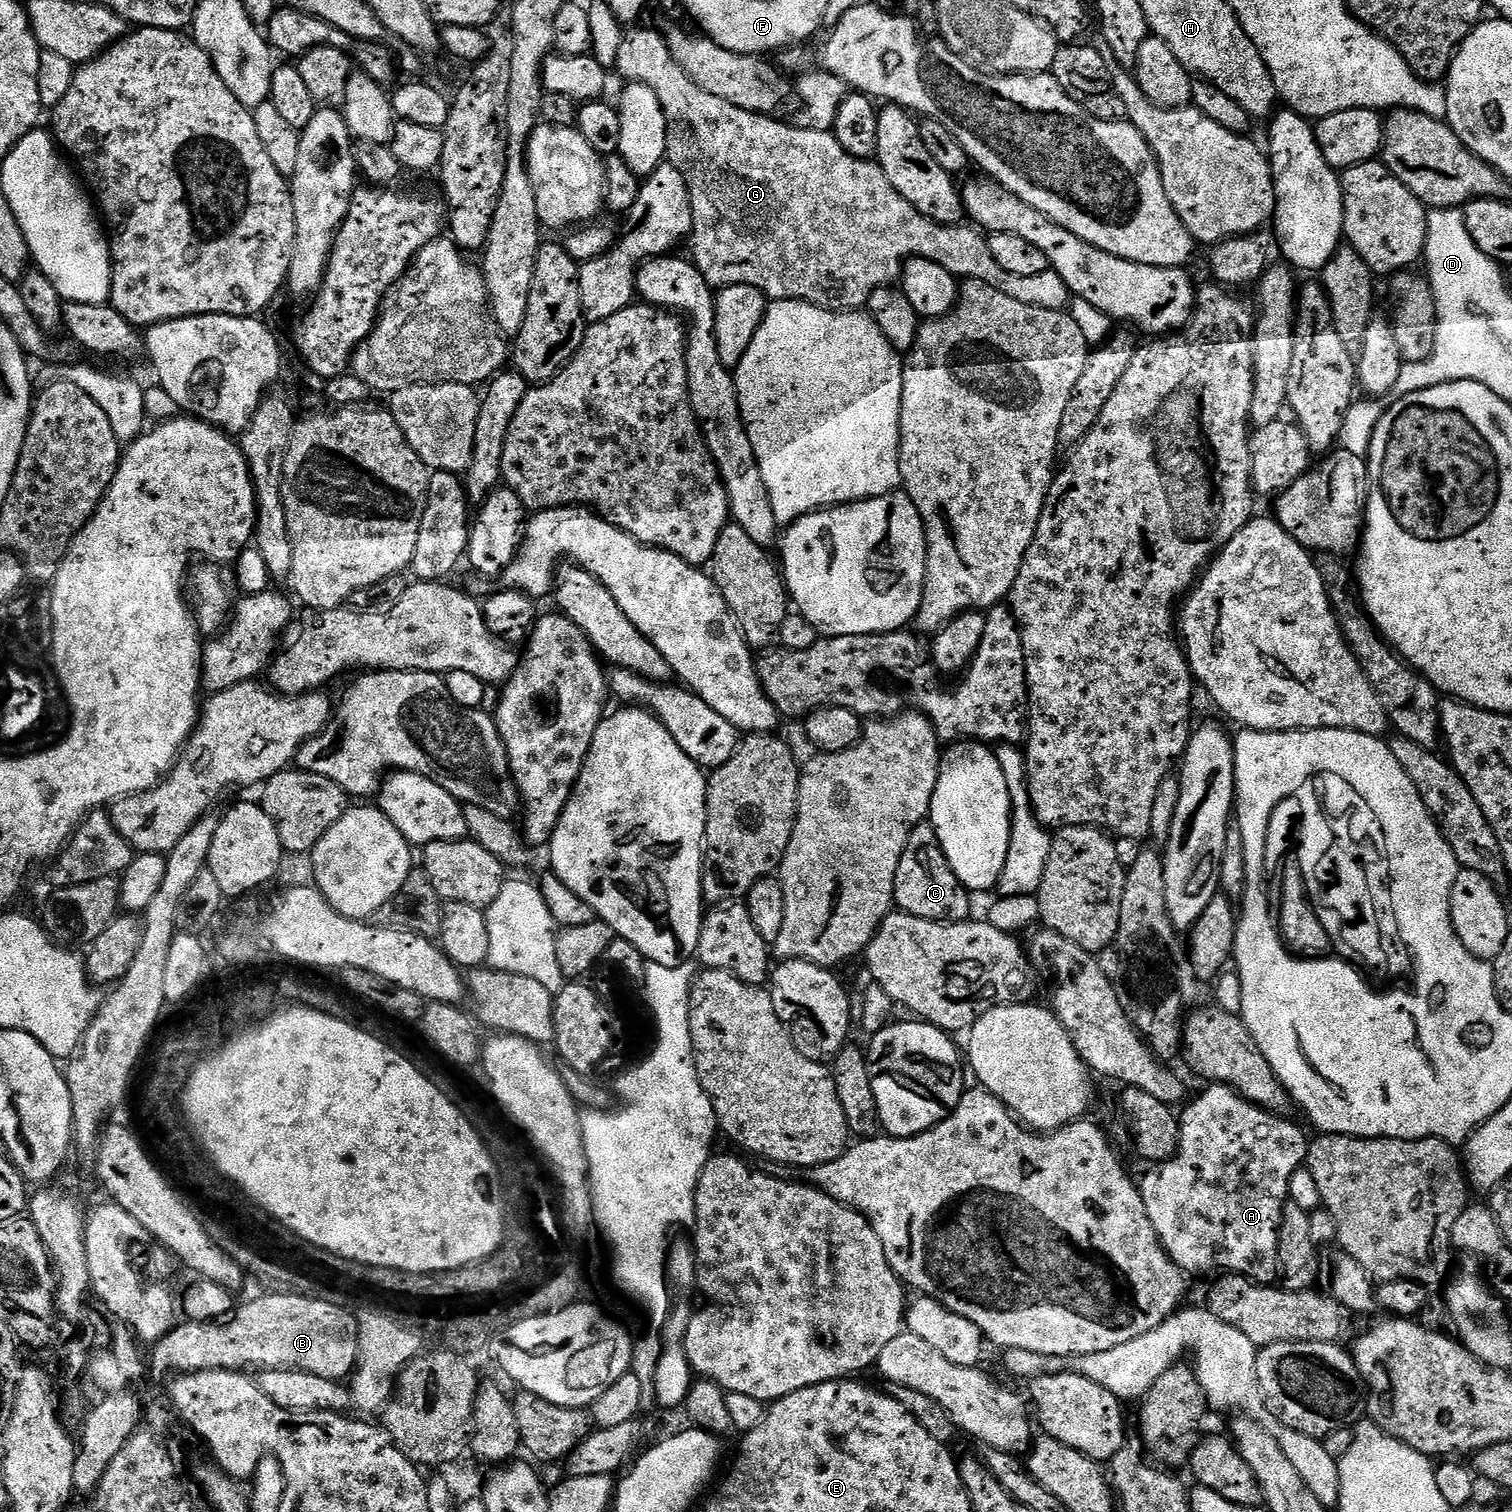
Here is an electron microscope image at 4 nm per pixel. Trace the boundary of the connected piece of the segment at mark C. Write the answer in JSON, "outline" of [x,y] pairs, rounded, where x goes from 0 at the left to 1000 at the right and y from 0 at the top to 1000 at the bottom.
{"outline":[[[606,556],[606,558],[601,557],[593,579],[591,598],[595,603],[601,603],[607,607],[628,610],[639,608],[644,605],[644,593],[640,588],[635,584],[629,573],[622,574],[622,569],[619,569],[619,566],[622,566],[624,564],[623,562],[621,563],[616,563],[616,569],[614,569],[614,563],[611,563],[611,558],[608,558],[608,556]]]}

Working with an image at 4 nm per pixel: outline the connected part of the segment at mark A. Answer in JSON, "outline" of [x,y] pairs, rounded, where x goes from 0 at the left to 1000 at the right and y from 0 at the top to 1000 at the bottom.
{"outline":[[[800,716],[797,720],[797,722],[783,736],[782,735],[780,736],[780,761],[774,767],[760,772],[761,774],[757,776],[757,781],[755,780],[753,781],[753,785],[757,792],[757,797],[761,803],[762,810],[765,816],[767,817],[767,822],[772,827],[775,833],[783,839],[784,842],[817,843],[818,844],[825,844],[827,847],[835,849],[841,849],[843,847],[843,844],[845,846],[845,842],[847,841],[847,812],[849,808],[850,797],[853,795],[853,779],[856,779],[856,776],[859,772],[863,772],[866,757],[866,752],[862,752],[862,747],[856,741],[851,741],[853,739],[851,737],[839,735],[837,733],[828,730],[812,717]]]}

